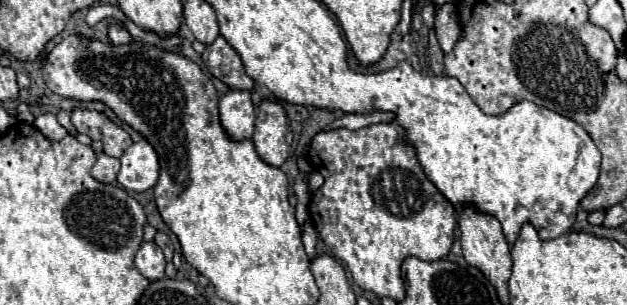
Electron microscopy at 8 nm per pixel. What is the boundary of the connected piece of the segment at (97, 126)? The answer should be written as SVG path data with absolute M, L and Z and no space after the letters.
M77 109L71 113L71 121L79 133L89 135L91 139L99 139L105 145L105 153L111 157L121 157L125 149L133 143L127 131L109 121L103 113Z

